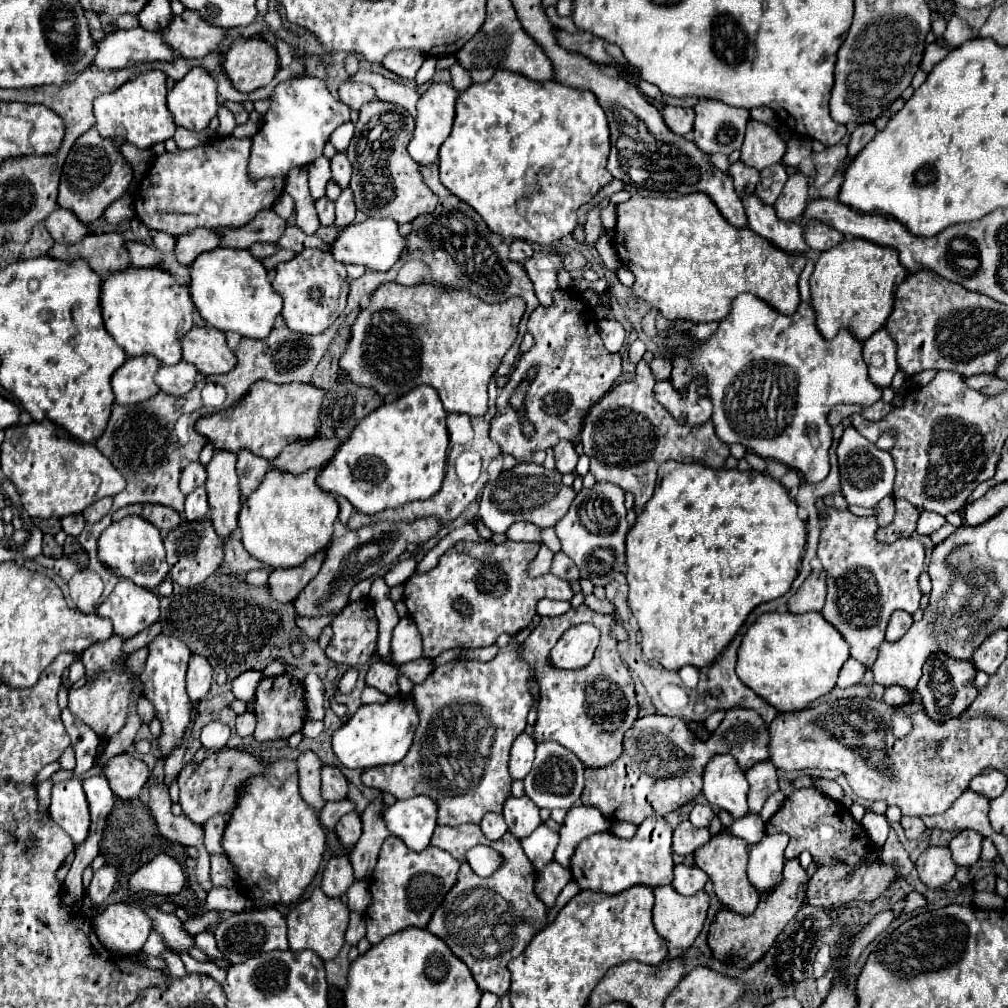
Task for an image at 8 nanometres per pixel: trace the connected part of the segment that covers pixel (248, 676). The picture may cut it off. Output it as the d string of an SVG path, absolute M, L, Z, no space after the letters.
M245 671L245 673L241 673L239 677L235 677L231 681L231 691L233 691L233 695L237 699L249 701L249 699L253 699L257 683L261 679L263 679L263 673L259 673L259 671Z

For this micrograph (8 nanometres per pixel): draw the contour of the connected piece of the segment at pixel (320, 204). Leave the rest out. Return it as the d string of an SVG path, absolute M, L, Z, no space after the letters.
M323 197L323 199L319 199L315 203L315 209L317 209L321 225L333 225L333 221L335 221L335 205L333 205L333 201Z

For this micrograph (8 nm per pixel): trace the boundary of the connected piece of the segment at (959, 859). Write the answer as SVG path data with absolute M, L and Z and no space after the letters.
M961 831L959 835L955 835L953 841L949 843L949 851L953 855L953 861L957 865L971 867L975 861L979 861L981 841L983 841L983 837L977 835L975 831Z

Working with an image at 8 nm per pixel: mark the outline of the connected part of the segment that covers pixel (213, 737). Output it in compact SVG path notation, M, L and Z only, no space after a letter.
M211 721L201 729L201 745L207 751L219 751L229 739L229 727L221 721Z

